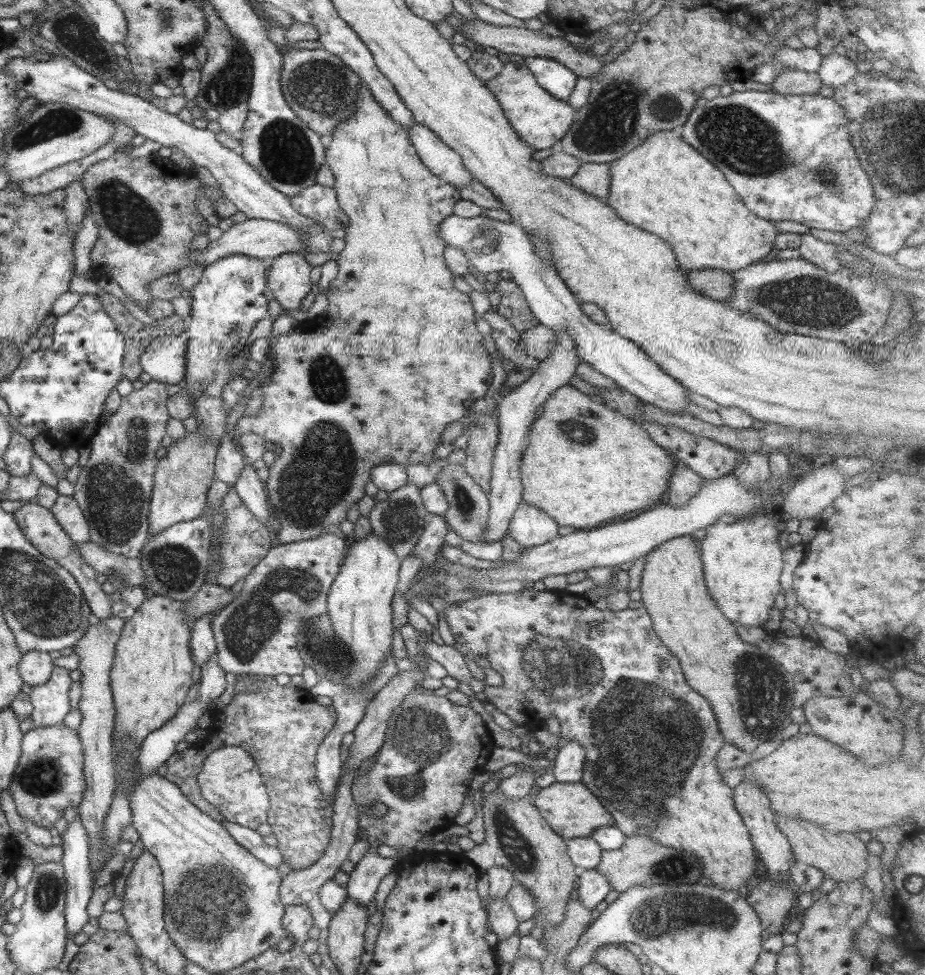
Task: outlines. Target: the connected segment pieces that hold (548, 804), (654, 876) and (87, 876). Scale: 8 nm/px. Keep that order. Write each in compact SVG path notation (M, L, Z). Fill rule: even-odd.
M582 782L551 784L538 790L538 794L534 795L530 802L538 808L552 831L567 841L574 838L591 837L598 828L615 826L611 814Z
M644 836L628 837L618 850L603 850L596 870L608 878L611 890L616 890L619 894L630 890L632 886L656 886L656 884L674 886L676 882L680 884L680 872L682 872L682 884L692 884L704 876L702 864L694 854L662 846ZM680 860L682 860L682 870L680 870Z
M79 817L68 824L66 832L62 834L62 848L64 855L62 856L62 868L64 868L64 878L66 878L66 936L74 938L75 934L83 930L84 924L88 922L90 916L86 912L88 902L92 896L92 892L96 889L92 880L92 869L90 869L90 841L88 841L86 828L82 825Z

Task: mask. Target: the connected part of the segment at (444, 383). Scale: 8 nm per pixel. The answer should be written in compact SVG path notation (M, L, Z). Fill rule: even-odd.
M360 84L358 96L355 96L354 114L350 114L350 118L340 122L330 135L331 144L326 148L325 164L331 168L334 181L336 181L334 188L337 202L349 219L349 224L345 229L346 247L334 258L339 267L338 277L331 282L328 290L324 291L329 303L322 315L306 320L304 324L298 325L289 333L270 333L267 358L276 364L274 371L262 381L262 402L260 402L258 412L254 416L240 417L235 426L237 438L252 432L282 447L281 455L269 467L269 479L265 484L269 502L280 522L280 531L276 536L276 544L280 545L318 538L318 535L326 532L328 526L340 524L346 519L346 512L361 498L367 496L365 487L370 480L370 470L379 463L399 462L402 466L408 466L408 464L434 462L436 459L434 452L440 446L438 442L444 428L450 422L460 420L475 405L482 404L484 395L490 390L493 377L491 356L486 349L485 336L478 332L472 301L468 294L463 294L454 287L455 276L447 268L443 256L447 245L439 236L440 224L454 215L454 207L461 200L458 189L432 174L432 171L418 157L406 130L394 118L390 118L390 114L376 102L364 84ZM370 414L374 416L378 414L378 420L420 420L422 424L418 422L416 424L414 422L372 422Z

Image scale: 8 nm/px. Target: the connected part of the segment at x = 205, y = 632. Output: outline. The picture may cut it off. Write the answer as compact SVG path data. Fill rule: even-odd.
M210 612L202 618L198 618L192 624L190 637L190 652L194 656L194 662L197 666L202 666L204 662L208 662L210 656L215 655L217 644L214 638L214 630L212 630L212 619L215 613Z

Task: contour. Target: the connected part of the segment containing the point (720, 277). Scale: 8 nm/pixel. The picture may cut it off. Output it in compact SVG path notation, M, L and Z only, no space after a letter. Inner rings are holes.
M722 269L696 270L685 278L689 288L718 302L726 302L734 293L731 273Z

